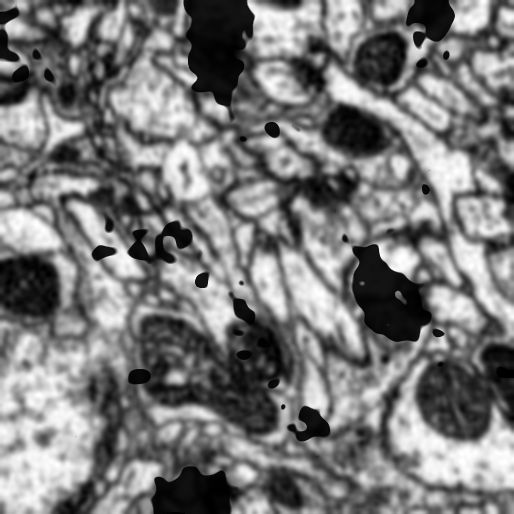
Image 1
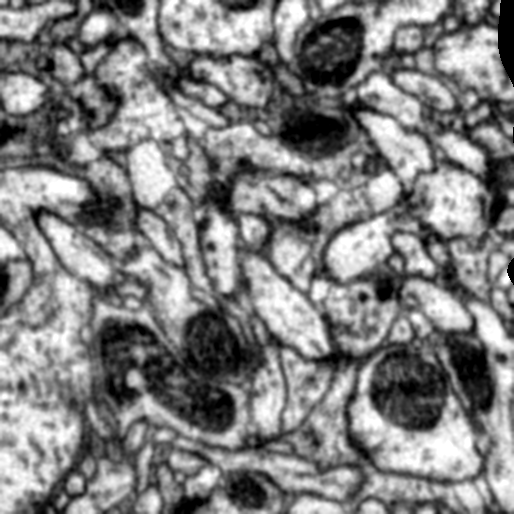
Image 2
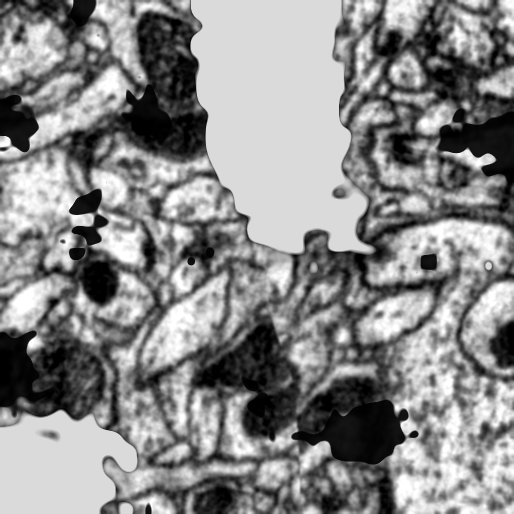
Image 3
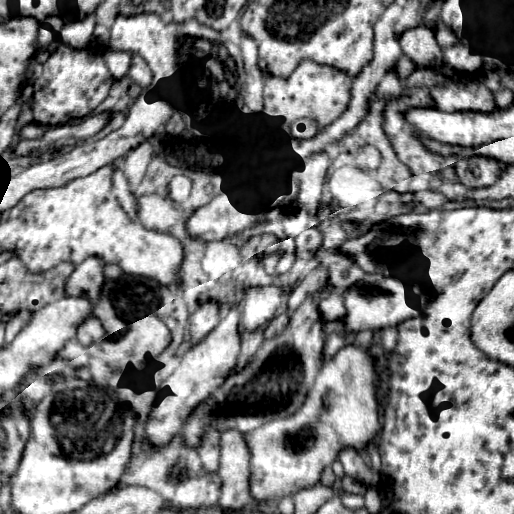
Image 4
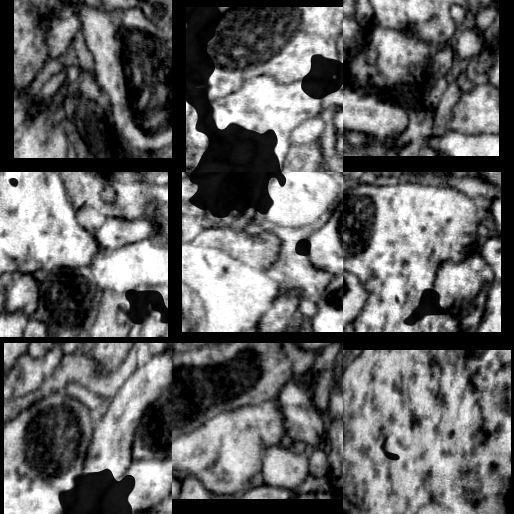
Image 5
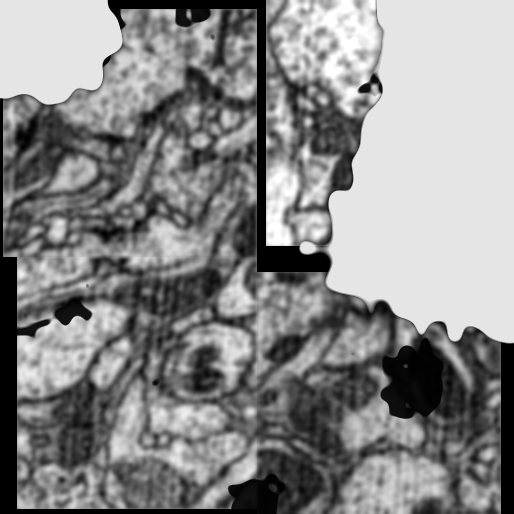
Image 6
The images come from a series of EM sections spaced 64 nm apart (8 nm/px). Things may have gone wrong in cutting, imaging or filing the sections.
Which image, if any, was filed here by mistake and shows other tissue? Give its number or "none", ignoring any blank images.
6

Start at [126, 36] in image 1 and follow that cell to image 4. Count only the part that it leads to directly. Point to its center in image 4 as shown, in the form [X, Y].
[419, 45]

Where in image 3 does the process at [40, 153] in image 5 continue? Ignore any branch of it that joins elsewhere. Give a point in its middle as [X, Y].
[35, 197]

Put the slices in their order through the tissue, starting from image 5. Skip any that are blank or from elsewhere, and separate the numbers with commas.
5, 4, 3, 2, 1

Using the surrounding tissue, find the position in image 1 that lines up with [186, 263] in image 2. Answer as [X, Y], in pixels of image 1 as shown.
[231, 272]

